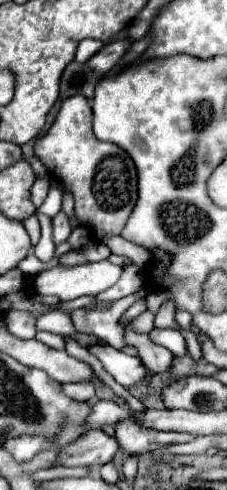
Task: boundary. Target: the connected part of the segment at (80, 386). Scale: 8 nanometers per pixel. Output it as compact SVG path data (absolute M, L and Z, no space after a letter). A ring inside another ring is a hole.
M70 383L70 385L62 385L62 393L78 403L88 403L96 399L96 391L92 383Z

